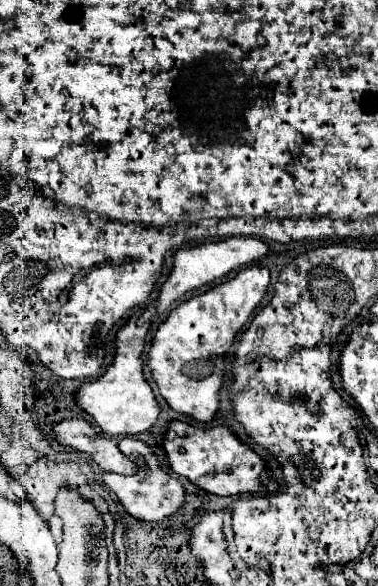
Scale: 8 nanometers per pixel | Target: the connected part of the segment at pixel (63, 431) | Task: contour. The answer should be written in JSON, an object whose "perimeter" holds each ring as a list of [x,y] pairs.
{"perimeter":[[[85,419],[61,421],[53,425],[53,433],[59,445],[91,455],[101,471],[119,475],[133,475],[137,471],[137,465],[117,449],[117,439],[101,437],[101,433],[97,433],[97,429]]]}

